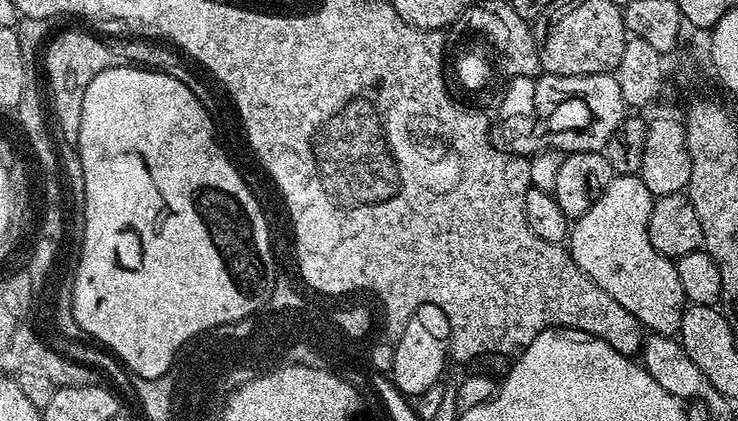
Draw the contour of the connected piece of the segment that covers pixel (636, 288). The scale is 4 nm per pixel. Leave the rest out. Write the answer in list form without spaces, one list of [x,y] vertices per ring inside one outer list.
[[[613,175],[594,206],[575,217],[566,244],[580,269],[618,306],[626,306],[649,333],[672,336],[679,333],[686,301],[675,263],[650,246],[648,223],[653,199],[639,175]]]

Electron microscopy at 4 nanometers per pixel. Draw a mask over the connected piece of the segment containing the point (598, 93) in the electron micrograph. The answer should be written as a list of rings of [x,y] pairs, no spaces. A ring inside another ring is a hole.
[[[599,72],[593,76],[544,74],[536,82],[536,89],[533,90],[532,96],[530,92],[530,104],[534,109],[534,123],[538,126],[564,126],[564,128],[568,128],[568,124],[572,124],[572,130],[580,132],[582,128],[588,128],[594,122],[594,128],[590,128],[590,142],[592,144],[596,142],[596,146],[566,146],[566,154],[603,152],[606,142],[610,142],[610,134],[614,134],[614,130],[618,130],[618,126],[626,115],[626,105],[617,77],[606,72]],[[592,112],[594,112],[594,120],[590,118]]]

